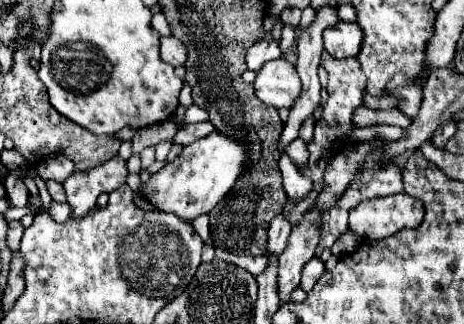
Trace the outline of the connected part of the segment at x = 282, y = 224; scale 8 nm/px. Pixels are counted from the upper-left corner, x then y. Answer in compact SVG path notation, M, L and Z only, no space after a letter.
M277 215L273 221L271 221L271 227L269 227L269 241L267 241L267 251L265 255L267 257L279 257L283 253L283 247L287 247L287 237L291 233L291 225L289 221L285 219L285 215Z

